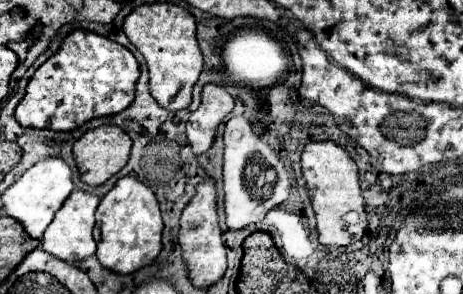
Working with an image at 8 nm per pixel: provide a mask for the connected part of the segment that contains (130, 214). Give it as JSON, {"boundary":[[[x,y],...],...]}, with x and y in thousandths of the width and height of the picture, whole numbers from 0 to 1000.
{"boundary":[[[266,602],[253,629],[218,677],[210,704],[210,759],[201,779],[201,806],[210,820],[210,874],[227,915],[240,915],[261,935],[292,929],[305,908],[326,901],[352,847],[348,793],[352,752],[343,690],[330,650],[287,602]]]}

